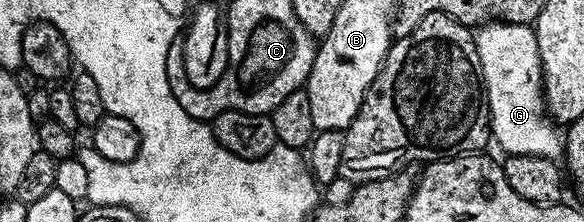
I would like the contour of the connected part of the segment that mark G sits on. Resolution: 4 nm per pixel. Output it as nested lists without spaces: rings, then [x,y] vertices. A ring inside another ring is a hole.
[[[489,21],[475,31],[481,81],[495,143],[510,155],[542,155],[556,160],[563,151],[563,135],[547,114],[536,30],[523,23]]]

